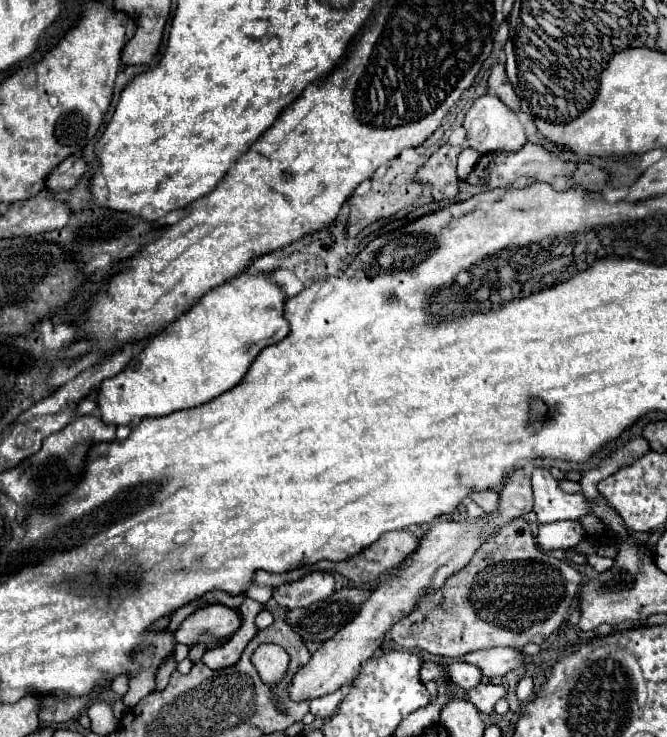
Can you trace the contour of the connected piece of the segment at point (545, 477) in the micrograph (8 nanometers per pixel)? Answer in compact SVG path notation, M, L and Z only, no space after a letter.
M536 468L532 472L532 490L534 496L533 511L538 516L538 524L550 524L558 520L580 520L582 518L582 496L578 494L566 494L558 488L558 480L550 476L550 470Z

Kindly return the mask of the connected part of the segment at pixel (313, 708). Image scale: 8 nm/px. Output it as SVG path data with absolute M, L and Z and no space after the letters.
M334 692L334 694L328 694L328 696L312 700L310 702L310 712L314 714L314 718L326 720L326 718L330 718L334 714L334 710L338 708L340 702L342 702L342 694Z

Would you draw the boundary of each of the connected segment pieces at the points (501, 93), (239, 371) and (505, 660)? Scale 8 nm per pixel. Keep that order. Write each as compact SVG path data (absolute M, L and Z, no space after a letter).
M498 62L498 64L492 66L492 74L488 78L488 92L498 96L514 112L520 110L520 98L516 96L512 84L508 82L508 78L504 74L504 62Z
M240 274L238 278L210 290L186 314L168 324L138 356L130 360L120 374L102 382L96 394L100 420L114 426L130 426L134 418L168 416L176 410L206 404L222 392L234 388L244 378L258 352L280 342L288 334L290 326L282 318L282 308L284 296L280 286L270 280L270 274Z
M492 648L478 650L464 656L464 662L474 664L482 670L484 676L506 676L510 670L524 664L524 654L514 648Z

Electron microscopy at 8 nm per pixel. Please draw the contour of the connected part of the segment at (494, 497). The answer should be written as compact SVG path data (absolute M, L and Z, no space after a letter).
M492 490L474 492L474 494L470 494L470 498L472 498L486 514L492 514L492 512L498 508L498 494L492 492Z

